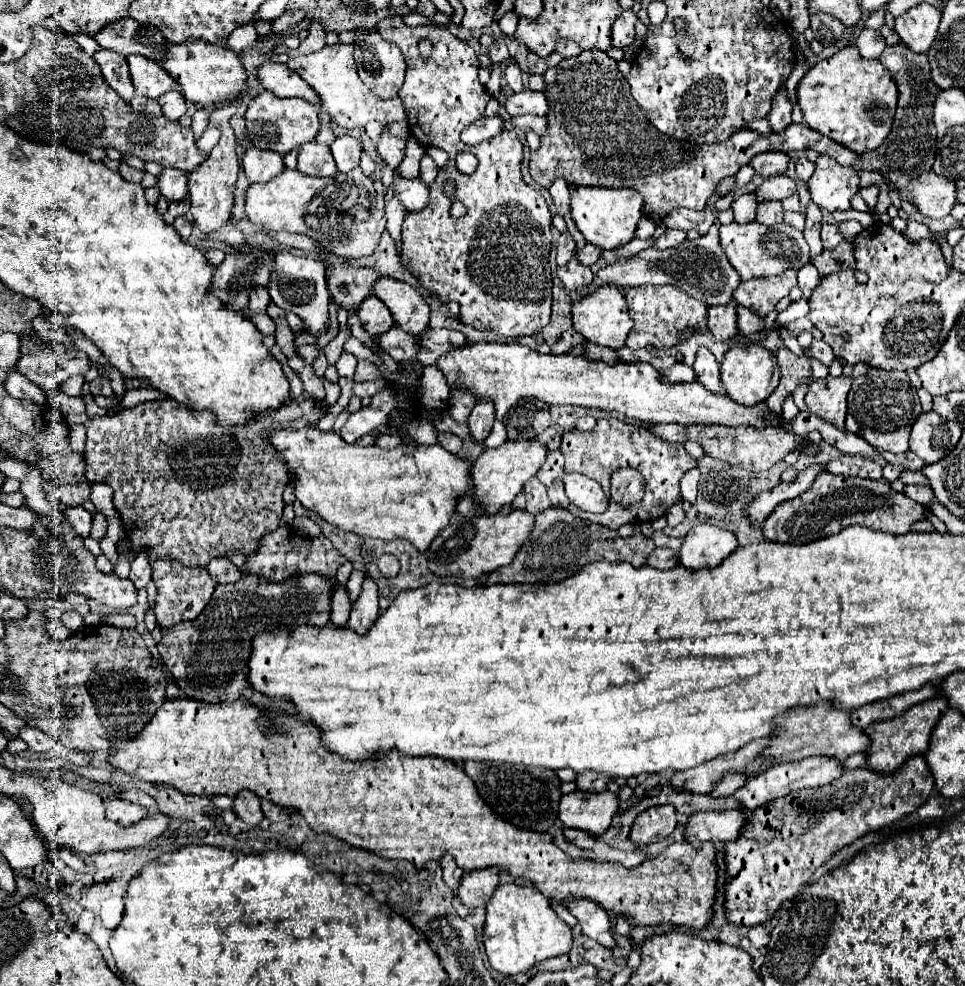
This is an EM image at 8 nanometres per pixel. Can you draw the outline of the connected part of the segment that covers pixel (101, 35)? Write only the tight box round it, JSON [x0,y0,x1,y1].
[95,17,169,57]

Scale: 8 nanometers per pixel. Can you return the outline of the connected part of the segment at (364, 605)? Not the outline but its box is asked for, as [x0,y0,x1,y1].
[349,577,379,635]

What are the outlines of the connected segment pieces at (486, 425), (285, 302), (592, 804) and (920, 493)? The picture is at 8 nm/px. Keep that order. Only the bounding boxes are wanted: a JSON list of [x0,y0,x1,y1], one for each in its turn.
[[467,401,495,443],[269,249,329,335],[559,791,619,837],[903,485,935,505]]

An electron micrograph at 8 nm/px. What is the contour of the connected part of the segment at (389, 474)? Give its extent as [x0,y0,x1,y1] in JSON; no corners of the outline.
[267,427,471,553]

